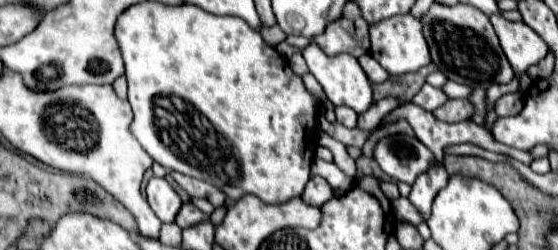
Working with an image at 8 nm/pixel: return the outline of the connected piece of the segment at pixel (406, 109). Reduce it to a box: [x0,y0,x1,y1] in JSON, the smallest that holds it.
[383,102,533,165]

